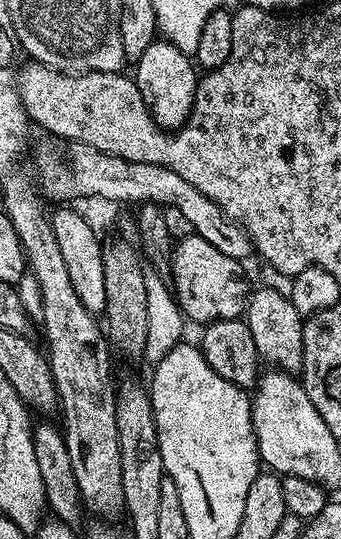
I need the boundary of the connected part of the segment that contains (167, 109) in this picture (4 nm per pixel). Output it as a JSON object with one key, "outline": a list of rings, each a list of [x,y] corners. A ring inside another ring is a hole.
{"outline":[[[154,39],[151,47],[147,47],[147,51],[143,51],[143,55],[135,62],[135,69],[137,69],[135,74],[137,92],[144,108],[145,105],[149,108],[148,116],[151,121],[153,116],[154,123],[159,128],[165,129],[161,131],[180,129],[193,110],[199,80],[198,70],[190,54],[179,51],[179,47],[175,47],[169,41]]]}

